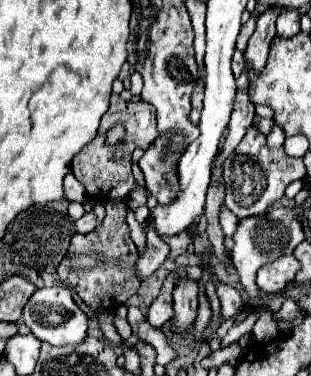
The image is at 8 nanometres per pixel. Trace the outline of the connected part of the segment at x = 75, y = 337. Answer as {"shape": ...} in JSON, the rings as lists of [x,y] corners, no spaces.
{"shape":[[[64,285],[34,291],[34,295],[28,299],[24,307],[22,319],[30,327],[34,337],[38,337],[40,341],[48,341],[50,345],[64,345],[64,343],[76,345],[76,343],[82,343],[88,335],[88,319],[74,303],[70,289]]]}

